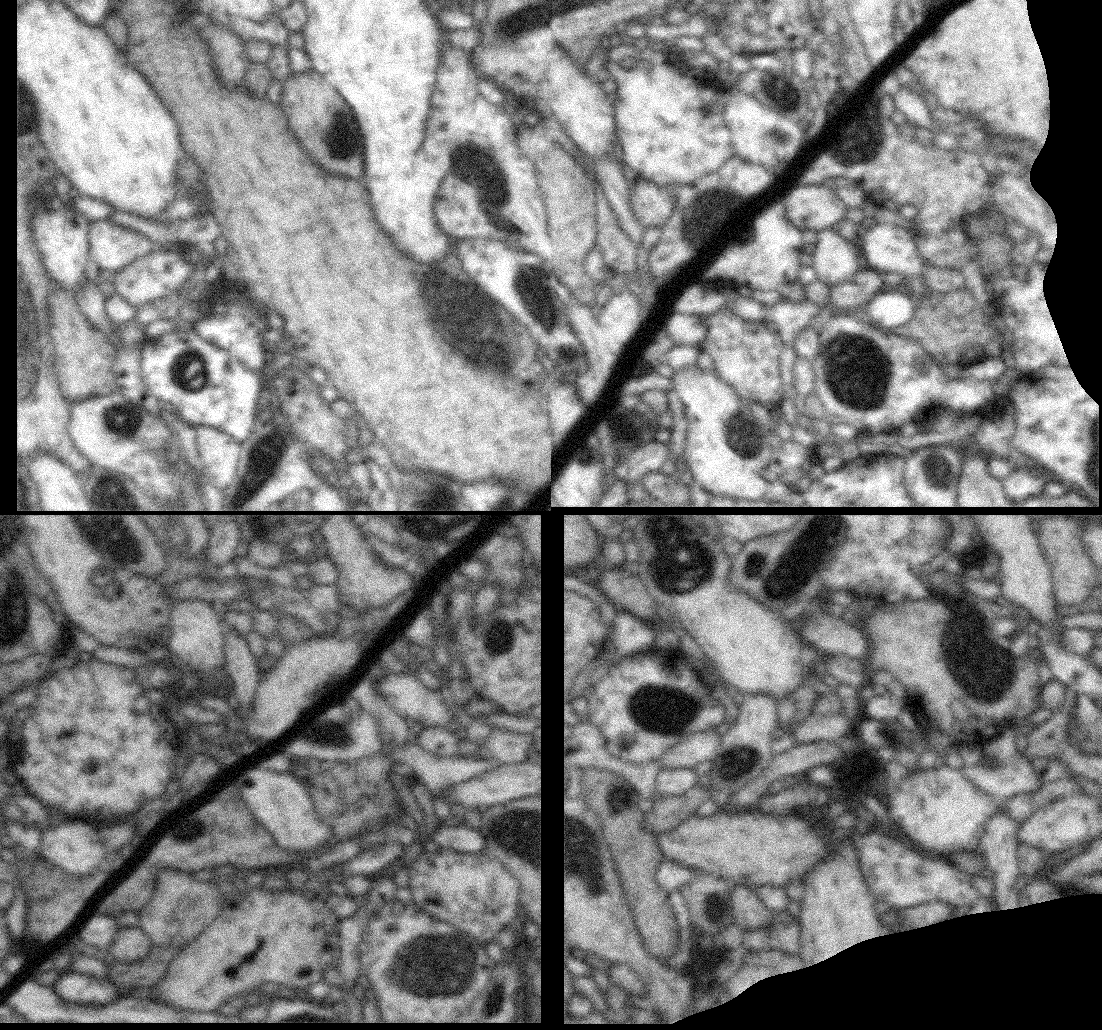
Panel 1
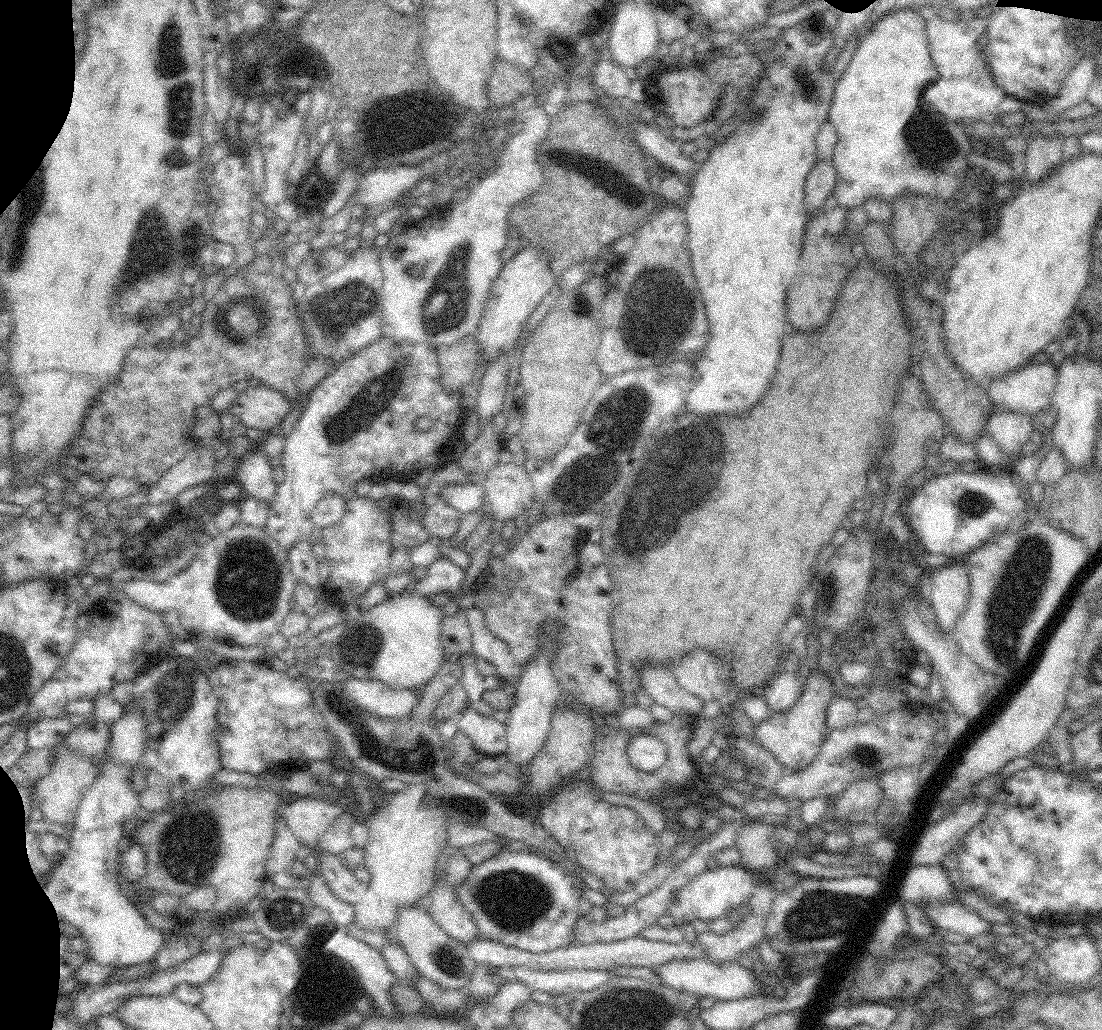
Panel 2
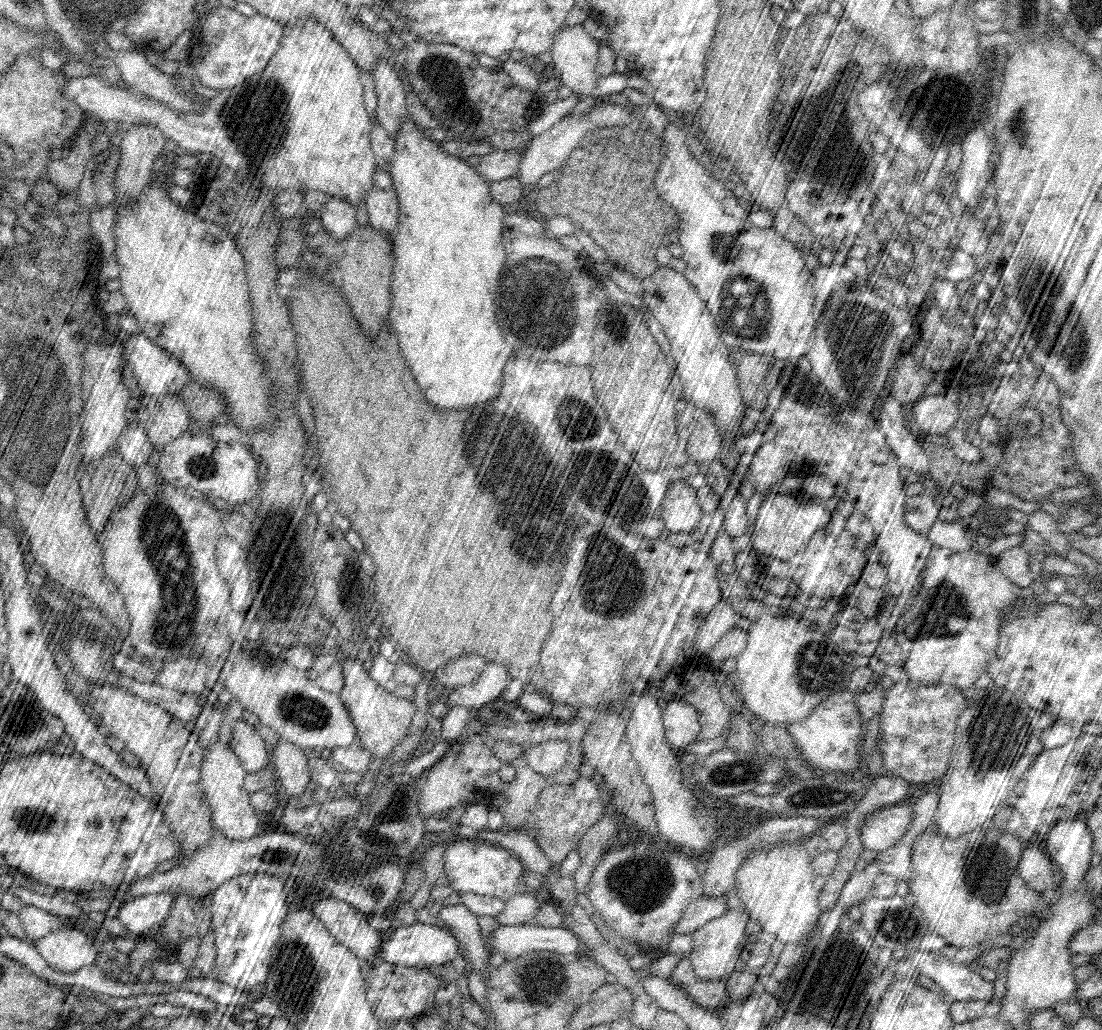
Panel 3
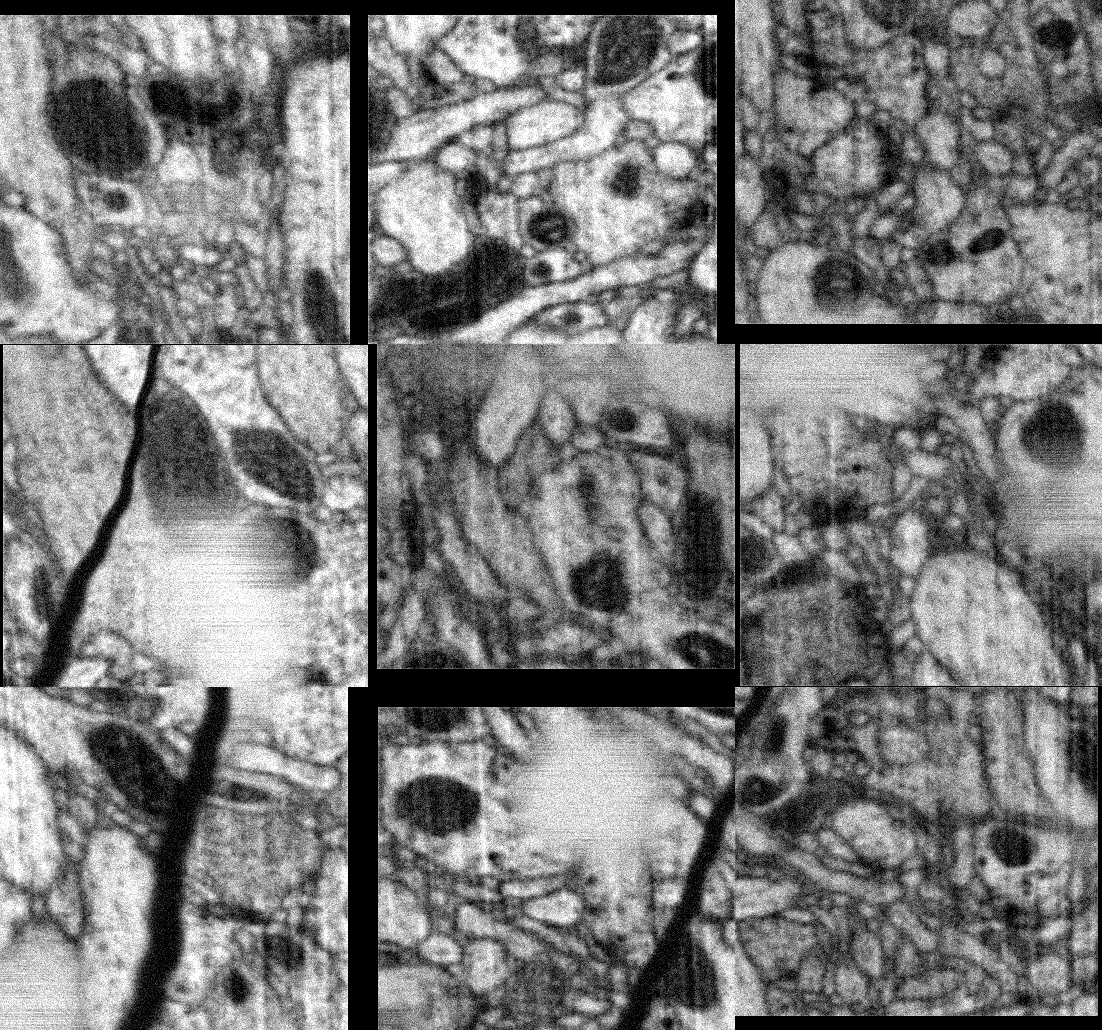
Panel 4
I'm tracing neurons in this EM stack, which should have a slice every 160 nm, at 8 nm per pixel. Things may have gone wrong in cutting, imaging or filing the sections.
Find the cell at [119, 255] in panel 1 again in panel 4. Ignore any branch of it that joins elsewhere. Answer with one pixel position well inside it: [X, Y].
[579, 345]

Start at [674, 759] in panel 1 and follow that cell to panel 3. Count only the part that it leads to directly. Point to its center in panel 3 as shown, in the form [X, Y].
[723, 864]

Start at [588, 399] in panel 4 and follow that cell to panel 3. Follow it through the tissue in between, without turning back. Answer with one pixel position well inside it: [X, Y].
[169, 419]

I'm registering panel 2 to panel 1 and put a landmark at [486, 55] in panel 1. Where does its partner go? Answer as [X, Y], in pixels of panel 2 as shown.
[637, 198]

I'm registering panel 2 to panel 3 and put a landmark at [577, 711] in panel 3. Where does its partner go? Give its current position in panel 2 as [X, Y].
[589, 739]

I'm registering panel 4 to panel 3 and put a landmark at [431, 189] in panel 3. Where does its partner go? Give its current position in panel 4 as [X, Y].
[116, 851]

